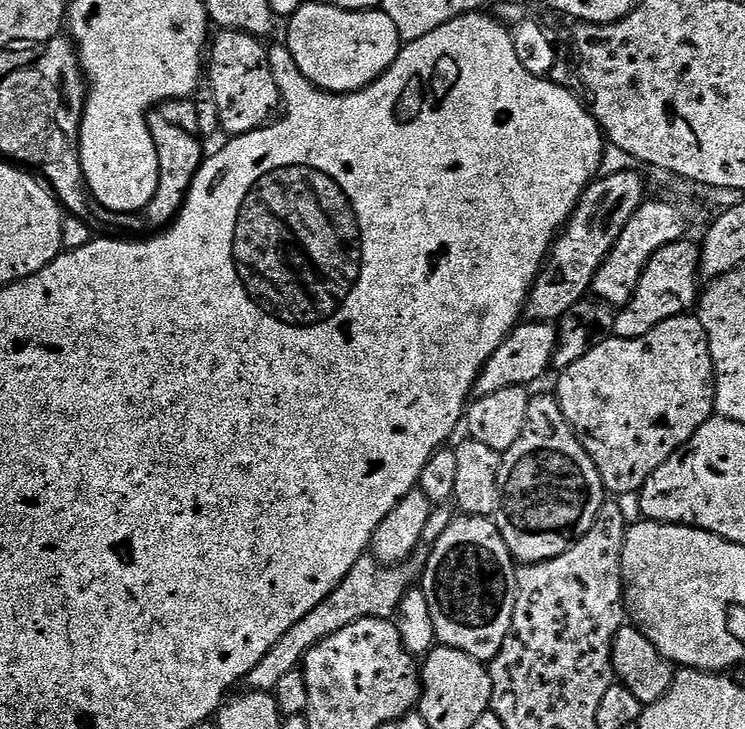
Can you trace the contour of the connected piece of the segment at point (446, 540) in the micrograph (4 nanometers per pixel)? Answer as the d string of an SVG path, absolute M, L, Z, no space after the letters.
M457 515L453 524L444 528L444 533L436 540L432 553L427 553L422 575L422 587L426 594L426 603L430 605L430 618L434 622L436 639L445 648L462 650L475 660L491 662L502 650L502 642L506 642L506 634L510 634L510 626L514 618L514 602L516 601L516 569L510 550L496 528L495 519L487 516Z

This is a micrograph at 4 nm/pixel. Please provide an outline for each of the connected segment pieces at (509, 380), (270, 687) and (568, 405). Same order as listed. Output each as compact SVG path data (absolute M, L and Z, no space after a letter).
M528 320L517 324L502 342L502 346L498 346L494 354L490 354L486 366L474 382L472 396L486 398L486 394L495 394L498 390L506 390L510 386L519 388L532 386L535 380L542 379L552 368L552 359L556 353L557 331L555 323L543 320Z
M371 554L358 558L350 574L342 578L339 586L326 599L318 602L318 606L314 606L314 610L310 610L306 618L294 622L294 626L290 626L290 630L286 630L286 634L278 638L278 642L268 651L266 658L262 658L262 662L258 662L254 670L250 670L246 678L247 687L254 692L275 693L278 681L285 674L297 671L301 667L304 655L314 646L318 646L322 638L338 634L342 626L350 626L350 622L362 618L392 620L405 592L413 583L411 580L412 572L408 566L385 566Z
M694 314L670 318L666 322L654 326L654 330L650 330L650 334L642 334L642 338L626 338L625 340L613 338L602 342L602 346L594 346L586 354L582 354L582 358L578 358L578 362L574 362L574 366L563 369L559 376L560 381L556 384L554 395L562 406L562 414L566 418L566 422L570 422L578 442L582 442L586 454L590 454L590 458L602 478L605 489L609 493L614 492L613 494L617 497L627 492L639 493L640 487L646 482L646 478L650 478L650 474L654 474L654 470L658 470L658 466L662 466L662 462L666 462L666 458L670 458L673 454L680 451L684 447L684 443L705 422L711 420L716 411L716 367L710 354L706 330L702 326L700 319Z

